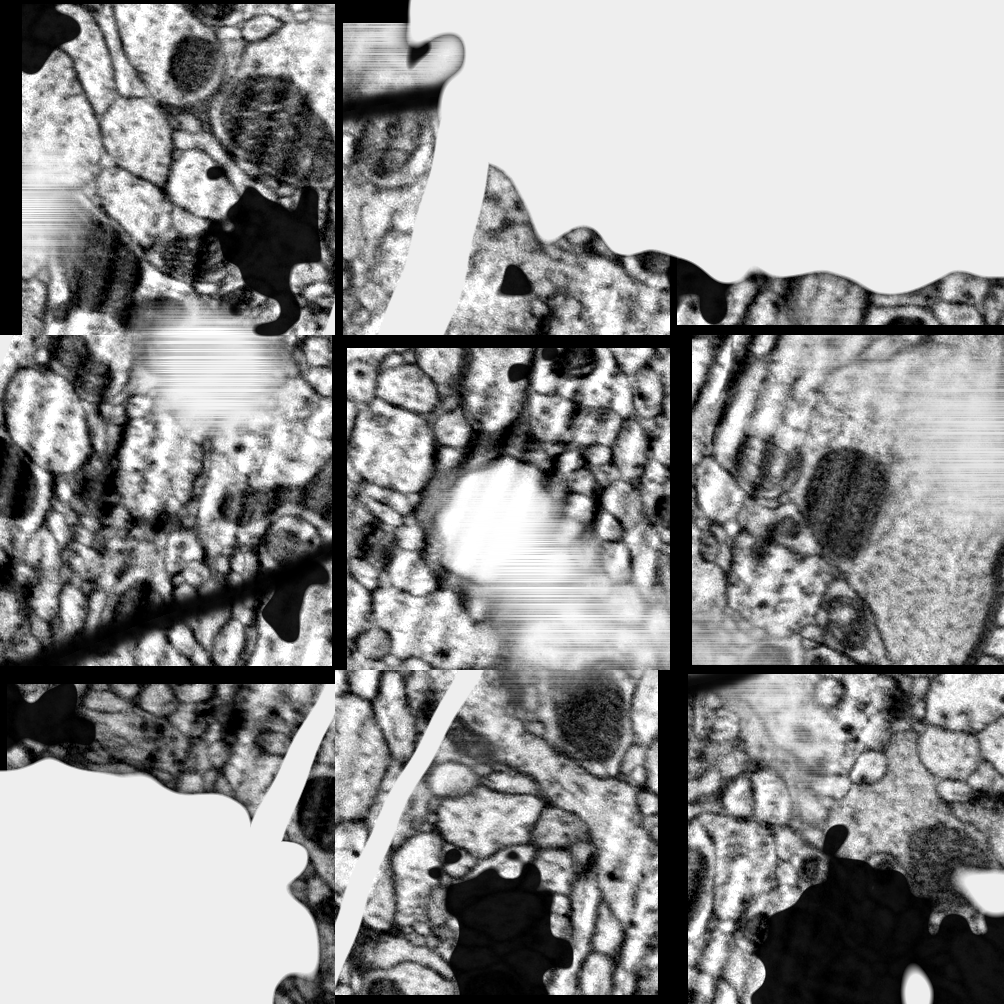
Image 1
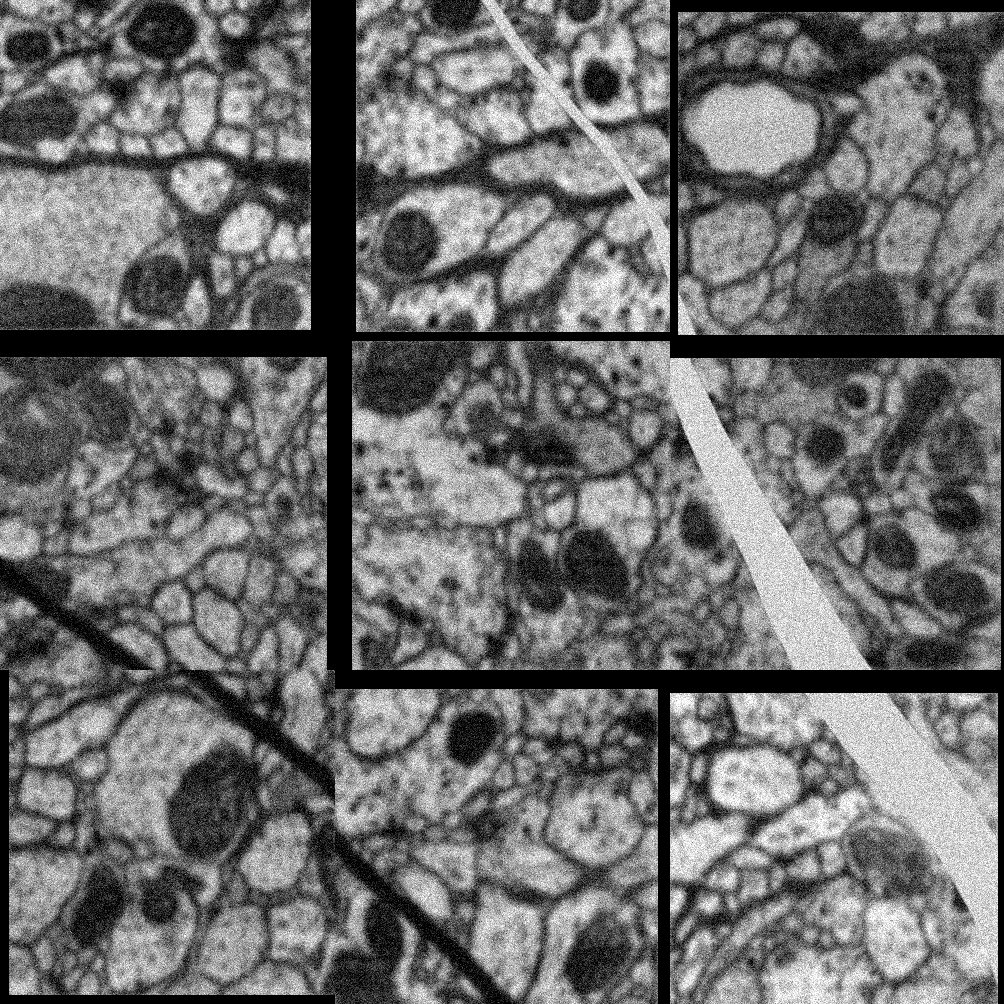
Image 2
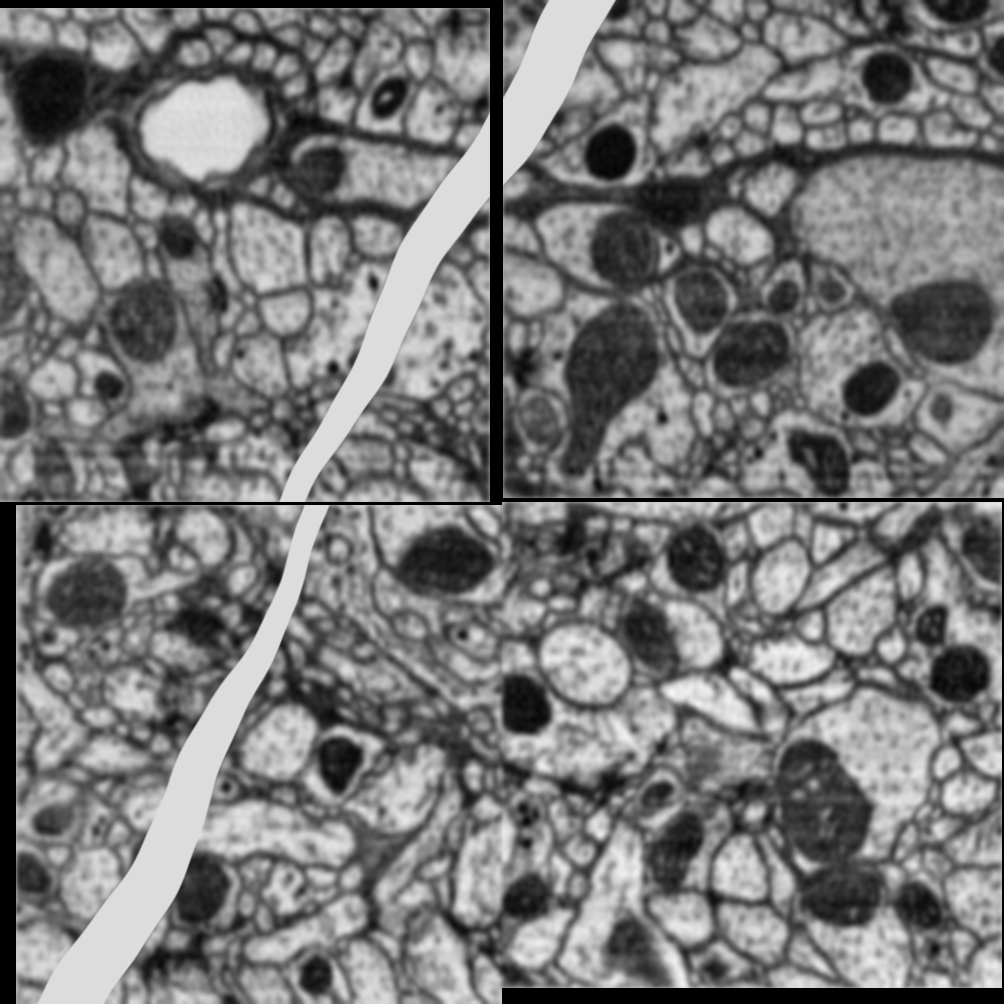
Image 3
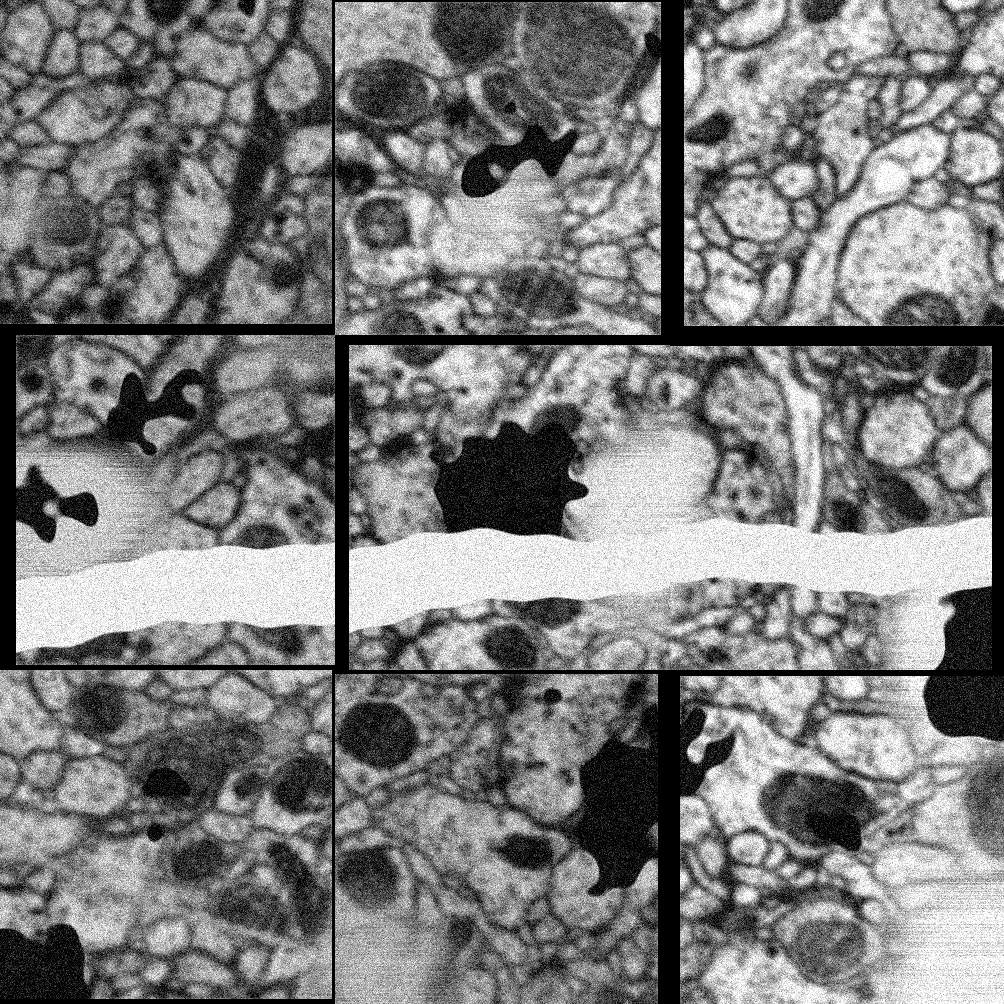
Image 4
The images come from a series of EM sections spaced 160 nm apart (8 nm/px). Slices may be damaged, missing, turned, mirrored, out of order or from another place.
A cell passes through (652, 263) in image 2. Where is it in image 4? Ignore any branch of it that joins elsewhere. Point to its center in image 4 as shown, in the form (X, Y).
(216, 508)

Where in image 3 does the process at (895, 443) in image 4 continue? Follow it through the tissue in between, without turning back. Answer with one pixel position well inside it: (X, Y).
(738, 872)

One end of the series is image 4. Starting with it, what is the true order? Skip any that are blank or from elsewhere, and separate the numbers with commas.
4, 2, 1, 3

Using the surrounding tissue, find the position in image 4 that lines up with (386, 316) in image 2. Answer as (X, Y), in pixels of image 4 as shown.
(349, 296)

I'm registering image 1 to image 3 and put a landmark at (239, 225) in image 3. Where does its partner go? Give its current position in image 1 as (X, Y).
(398, 476)

